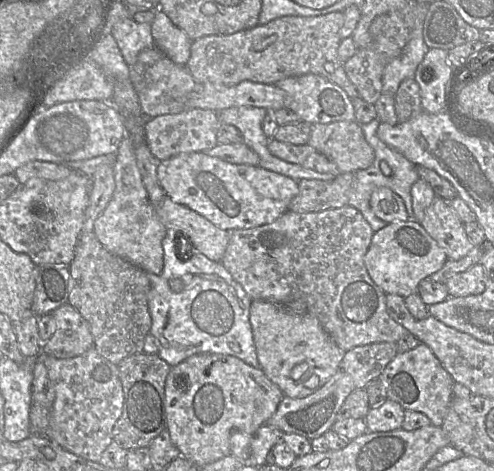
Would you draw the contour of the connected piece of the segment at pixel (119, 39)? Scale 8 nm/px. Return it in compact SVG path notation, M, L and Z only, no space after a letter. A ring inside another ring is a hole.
M123 19L112 26L110 33L129 67L136 63L141 51L155 48L150 23L137 23L133 19Z

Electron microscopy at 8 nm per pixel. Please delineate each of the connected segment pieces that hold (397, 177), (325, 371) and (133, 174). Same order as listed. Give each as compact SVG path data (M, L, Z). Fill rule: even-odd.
M376 118L370 123L361 124L362 131L367 142L375 151L375 159L370 167L354 172L354 186L349 191L348 201L348 205L356 208L361 212L374 232L385 227L388 223L379 219L371 210L369 200L372 191L377 187L390 188L403 199L409 217L414 218L411 187L420 178L415 164L410 162L402 153L379 139L377 136L377 129L380 123L381 121Z
M252 300L250 323L260 369L290 398L305 398L322 387L335 374L346 353L333 341L318 319L303 310L264 300Z
M126 132L115 153L113 170L114 193L105 210L96 219L94 233L108 252L129 261L145 272L160 275L164 258L162 241L167 229L149 199L136 164L132 140Z

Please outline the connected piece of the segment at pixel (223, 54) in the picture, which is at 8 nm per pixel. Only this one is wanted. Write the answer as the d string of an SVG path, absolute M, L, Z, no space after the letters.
M331 12L315 17L284 16L234 34L204 36L192 42L190 57L185 68L196 83L211 82L223 86L236 85L242 81L276 84L285 78L314 74L337 84L353 99L360 97L359 93L349 80L344 70L344 63L338 57L338 48L342 40L340 29L343 23L344 12Z

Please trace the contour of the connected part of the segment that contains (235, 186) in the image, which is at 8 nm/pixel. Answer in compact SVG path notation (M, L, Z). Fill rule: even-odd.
M204 152L176 155L161 161L157 168L158 181L173 202L197 212L216 227L231 232L270 224L288 211L292 199L298 194L298 181L288 176L266 170L259 165L232 164Z

